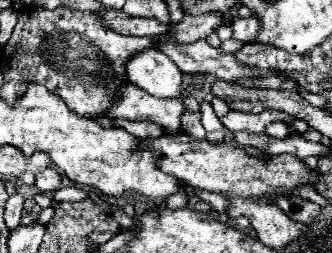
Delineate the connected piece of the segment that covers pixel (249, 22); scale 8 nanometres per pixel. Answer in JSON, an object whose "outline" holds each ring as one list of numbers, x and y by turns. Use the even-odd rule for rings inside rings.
{"outline":[[232,17,230,29,232,29,232,39,236,41,254,41,262,23,258,17]]}

